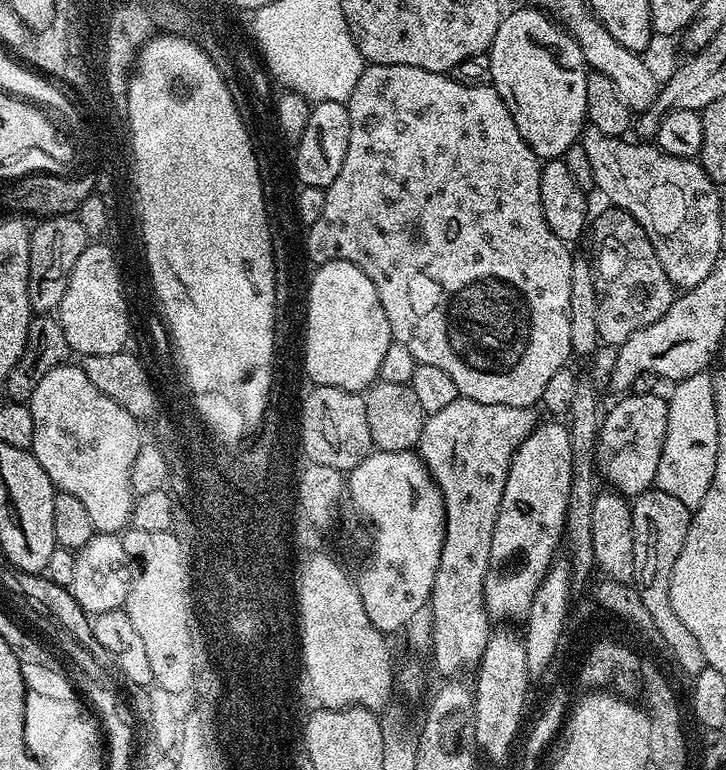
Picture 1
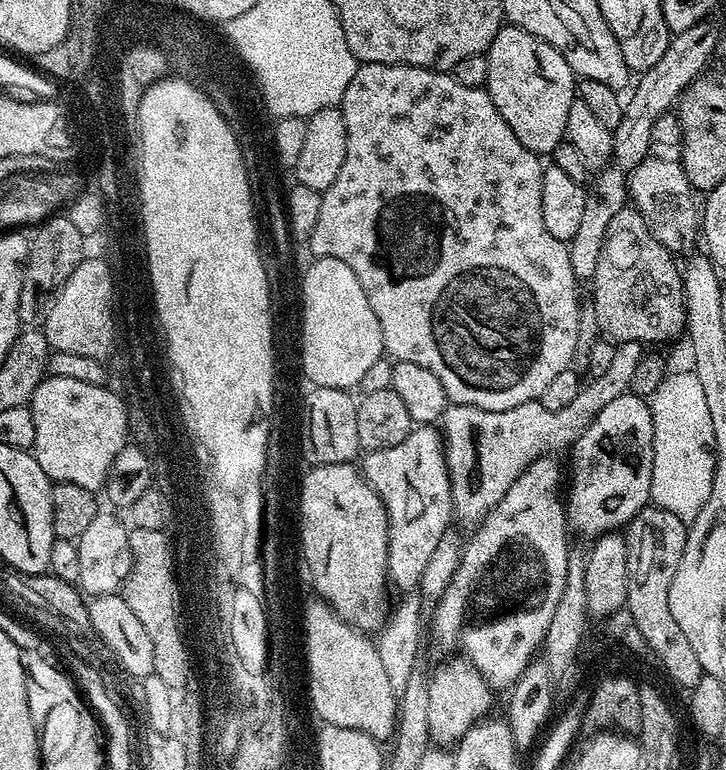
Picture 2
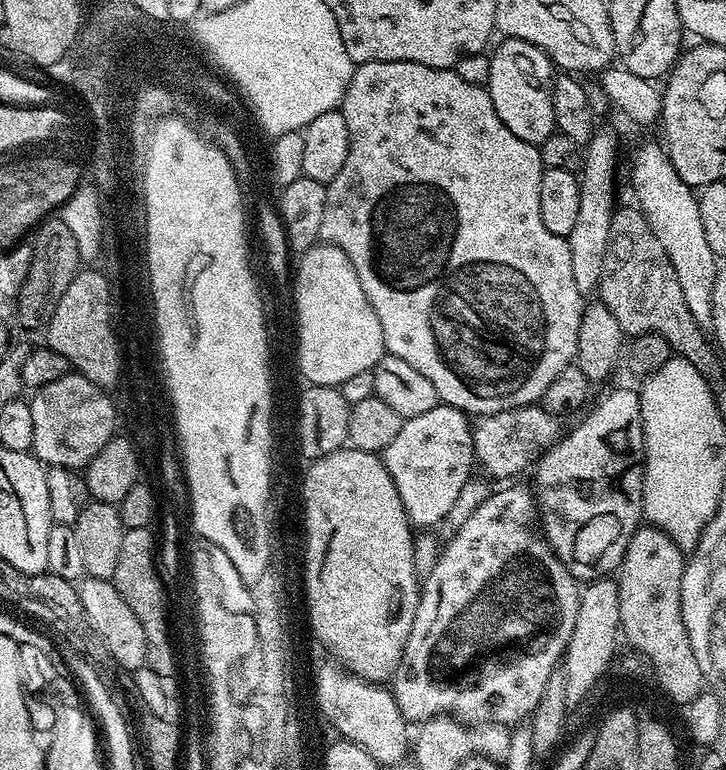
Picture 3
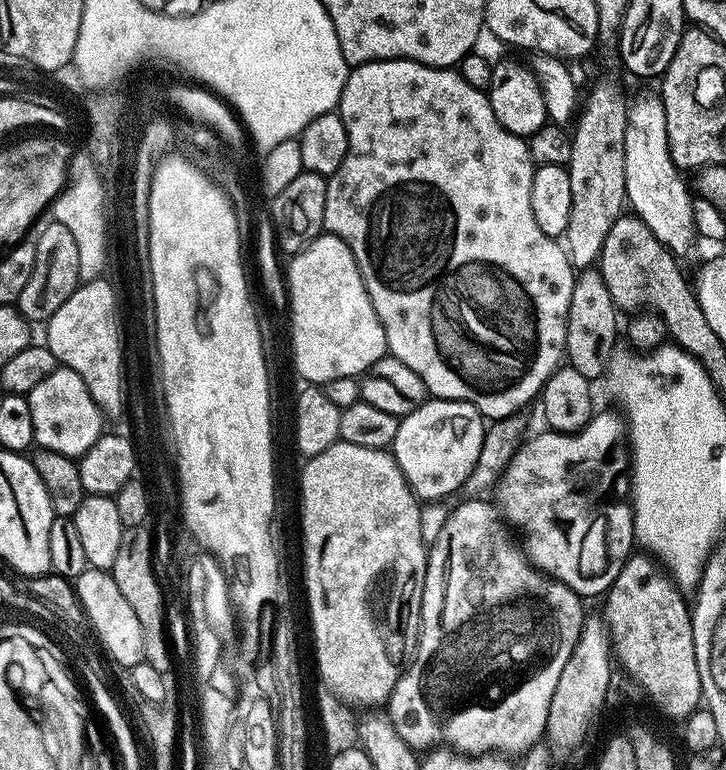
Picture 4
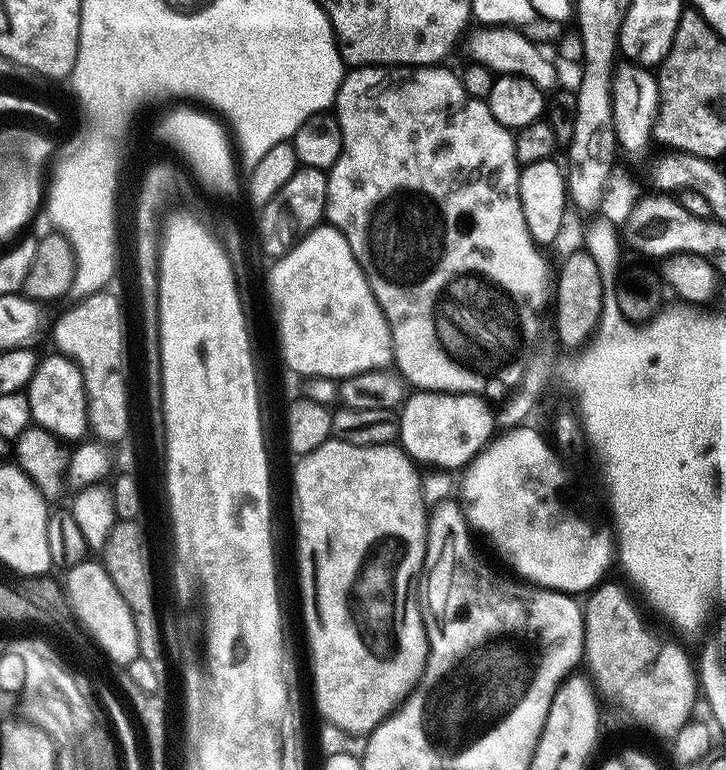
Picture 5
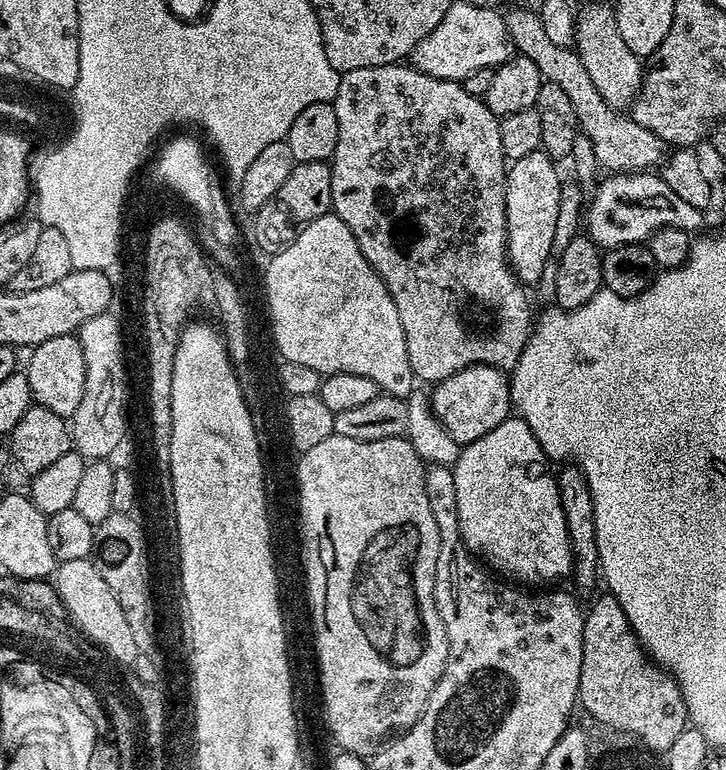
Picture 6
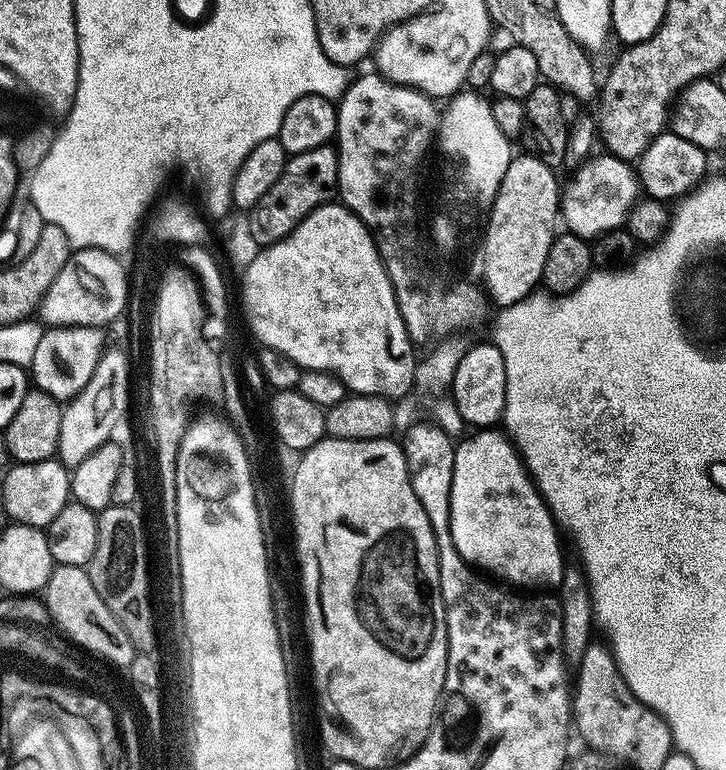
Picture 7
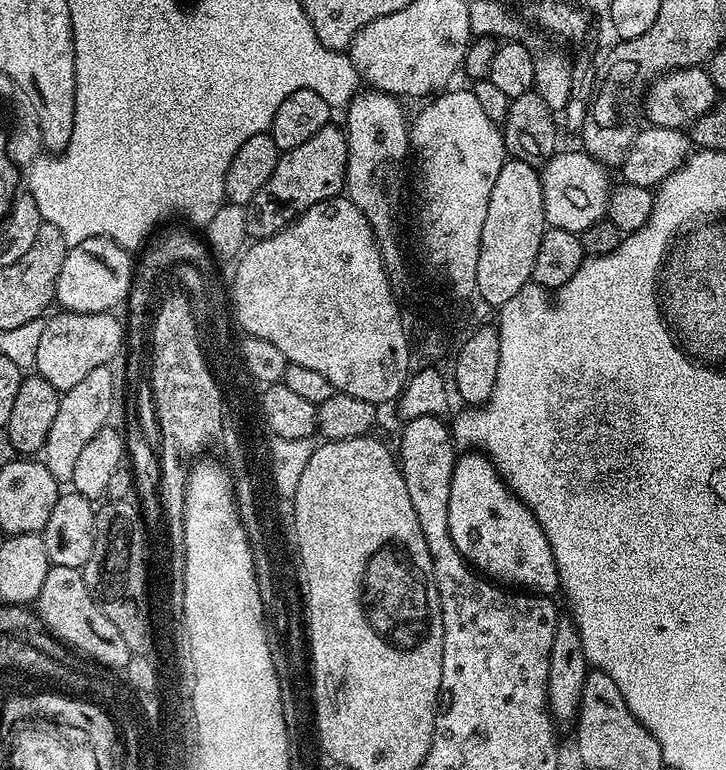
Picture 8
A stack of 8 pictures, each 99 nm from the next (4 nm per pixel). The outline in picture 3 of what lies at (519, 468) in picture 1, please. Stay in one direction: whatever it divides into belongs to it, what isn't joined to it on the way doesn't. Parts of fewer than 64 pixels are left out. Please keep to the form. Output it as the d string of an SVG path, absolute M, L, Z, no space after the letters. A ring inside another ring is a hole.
M516 484L513 488L504 488L501 492L493 491L491 496L486 498L484 502L470 515L470 518L463 523L462 528L458 530L453 537L450 537L447 542L439 549L439 556L434 563L428 577L422 580L422 587L420 589L420 601L418 602L418 610L414 614L414 626L410 626L410 638L404 647L404 653L400 659L400 665L396 668L396 675L390 681L390 691L396 697L398 708L401 714L404 715L408 722L423 722L425 720L433 720L436 716L454 716L457 720L469 725L475 726L478 724L503 724L505 726L516 726L521 722L527 721L532 716L539 700L543 696L543 691L546 690L546 684L549 679L557 671L558 665L561 663L565 650L568 648L570 642L570 634L574 634L574 618L578 618L578 606L580 605L581 589L578 587L578 581L566 570L566 566L552 553L551 546L548 545L547 540L544 539L541 529L538 527L538 513L536 511L536 497L531 487Z

